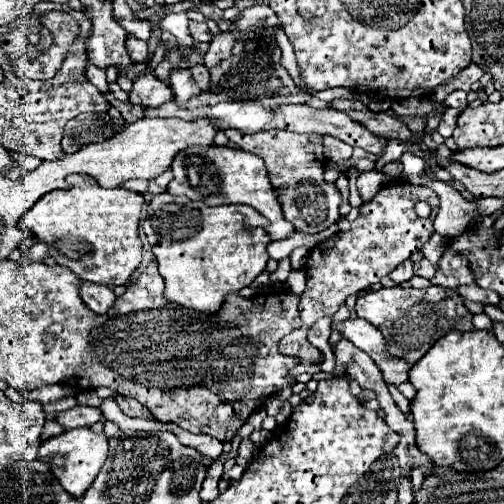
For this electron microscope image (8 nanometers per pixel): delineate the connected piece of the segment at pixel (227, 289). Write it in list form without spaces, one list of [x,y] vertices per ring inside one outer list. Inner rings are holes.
[[[156,195],[148,203],[144,233],[166,281],[164,295],[188,309],[218,311],[228,293],[248,287],[266,269],[270,259],[266,247],[272,239],[264,231],[264,225],[264,217],[250,205],[210,207],[188,197]]]

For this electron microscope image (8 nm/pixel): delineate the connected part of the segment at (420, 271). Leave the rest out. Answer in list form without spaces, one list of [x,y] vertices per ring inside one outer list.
[[[422,259],[420,263],[414,265],[414,273],[420,275],[420,277],[426,277],[426,279],[432,279],[434,277],[434,271],[436,271],[436,265],[430,263],[428,259]]]

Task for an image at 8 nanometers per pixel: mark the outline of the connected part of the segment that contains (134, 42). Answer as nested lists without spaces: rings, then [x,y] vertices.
[[[128,35],[126,49],[128,49],[128,55],[134,63],[148,63],[148,45],[146,41],[136,39],[134,35]]]

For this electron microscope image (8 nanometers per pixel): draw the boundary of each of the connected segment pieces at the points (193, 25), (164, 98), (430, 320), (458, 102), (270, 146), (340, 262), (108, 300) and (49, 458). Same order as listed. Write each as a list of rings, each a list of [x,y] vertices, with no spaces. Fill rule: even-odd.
[[[190,21],[188,23],[188,31],[192,33],[192,37],[194,37],[194,41],[210,41],[212,39],[212,35],[210,35],[210,31],[208,31],[208,25],[206,23],[196,23],[196,21]]]
[[[140,73],[134,79],[134,87],[128,93],[128,101],[142,107],[160,107],[174,99],[172,89],[158,81],[152,73]]]
[[[396,285],[392,289],[370,291],[356,301],[354,311],[358,317],[376,325],[386,339],[388,353],[396,359],[404,359],[410,367],[420,361],[426,351],[448,331],[472,329],[472,313],[464,307],[462,297],[454,289],[444,289],[436,285],[428,289],[402,289]]]
[[[463,90],[454,91],[442,102],[442,105],[446,107],[452,107],[462,112],[468,105],[467,92]]]
[[[226,129],[226,137],[230,139],[232,145],[236,145],[242,151],[256,153],[258,157],[264,159],[270,181],[274,189],[278,191],[278,201],[282,205],[284,219],[288,219],[296,231],[302,233],[320,233],[328,229],[332,223],[338,221],[338,203],[342,201],[336,185],[328,185],[322,179],[322,163],[306,163],[306,157],[314,157],[314,161],[322,161],[322,135],[316,133],[292,133],[284,129],[276,131],[258,131],[258,133],[242,133],[238,129]]]
[[[398,181],[392,185],[384,185],[364,207],[356,221],[352,221],[350,231],[334,233],[324,243],[316,245],[306,261],[306,291],[300,295],[300,315],[302,327],[292,331],[280,341],[280,353],[298,357],[300,361],[314,361],[320,357],[320,351],[312,347],[306,339],[306,331],[316,323],[316,319],[334,315],[338,307],[346,301],[348,295],[370,289],[384,275],[394,271],[402,261],[410,259],[412,253],[418,253],[422,245],[434,233],[432,221],[438,213],[438,197],[432,189],[410,185],[406,181]],[[418,201],[426,201],[432,207],[428,219],[420,219],[414,213]]]
[[[84,281],[80,285],[80,297],[94,313],[106,313],[116,299],[116,295],[110,287],[88,283],[88,281]]]
[[[78,427],[64,431],[58,437],[50,437],[42,441],[38,453],[40,459],[52,467],[52,473],[56,475],[64,491],[80,499],[88,491],[88,487],[92,485],[92,481],[96,479],[108,457],[108,437],[104,433],[94,433],[90,427]]]

